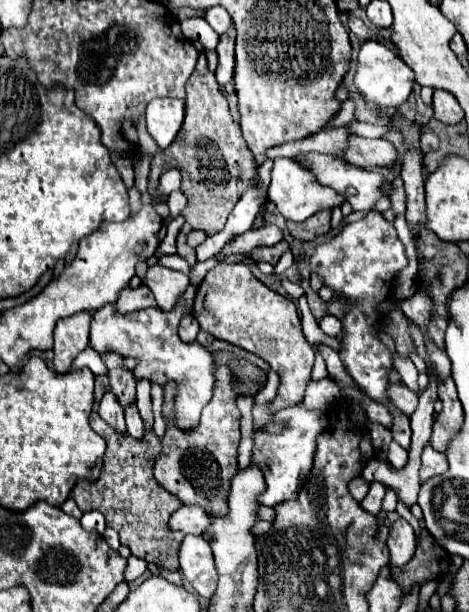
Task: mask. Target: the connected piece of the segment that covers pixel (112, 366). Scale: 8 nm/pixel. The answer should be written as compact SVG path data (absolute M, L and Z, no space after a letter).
M110 352L106 356L102 356L104 364L108 366L108 378L110 378L110 386L114 396L118 396L120 404L126 408L128 404L136 402L136 384L134 384L134 376L130 370L122 368L122 356Z

